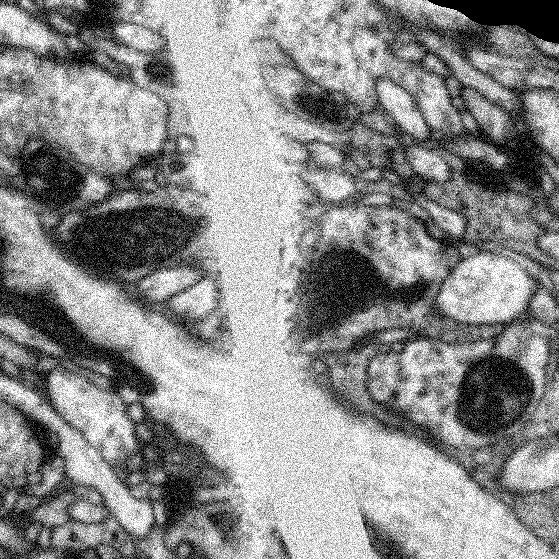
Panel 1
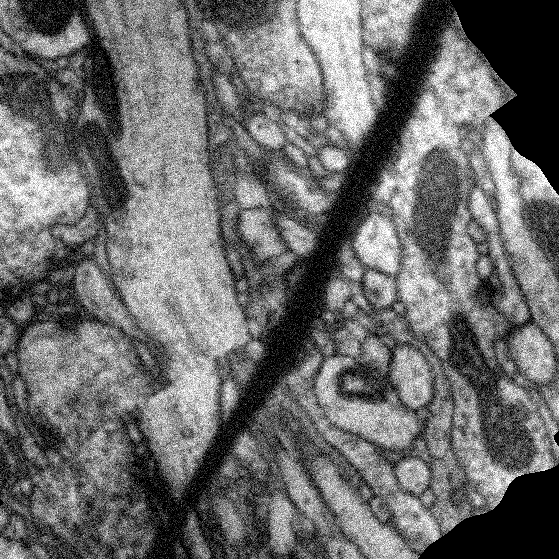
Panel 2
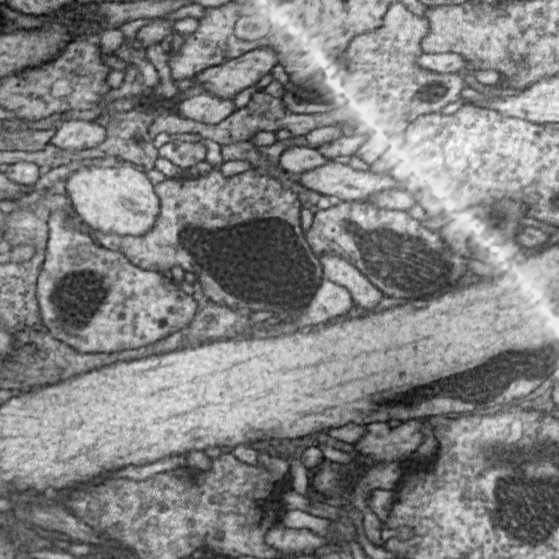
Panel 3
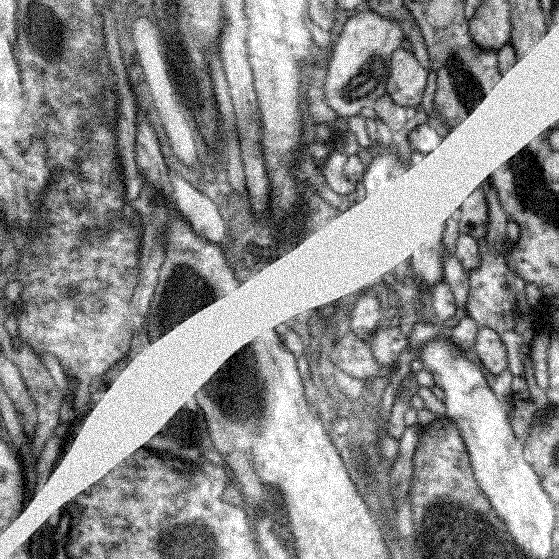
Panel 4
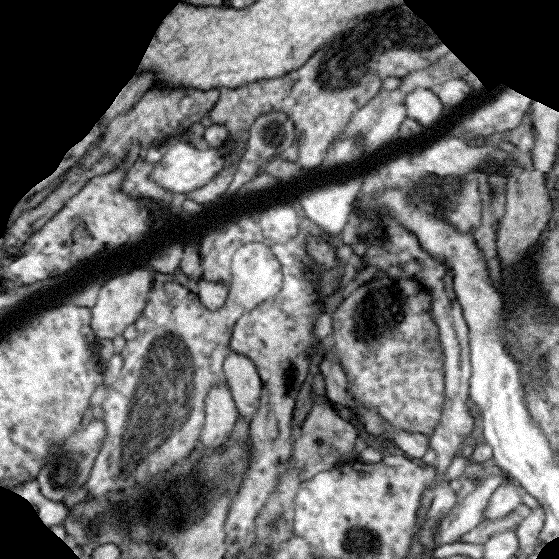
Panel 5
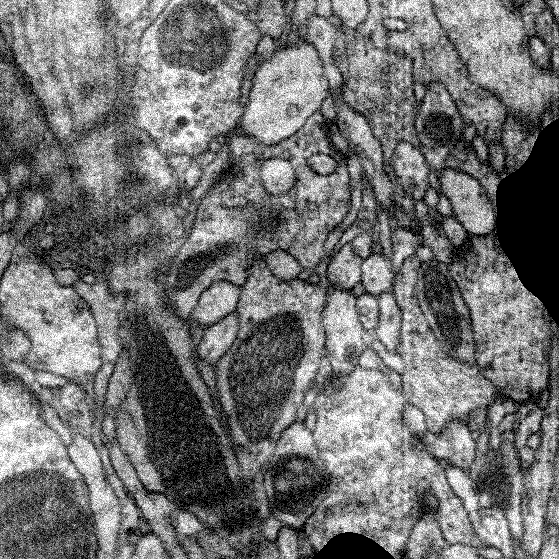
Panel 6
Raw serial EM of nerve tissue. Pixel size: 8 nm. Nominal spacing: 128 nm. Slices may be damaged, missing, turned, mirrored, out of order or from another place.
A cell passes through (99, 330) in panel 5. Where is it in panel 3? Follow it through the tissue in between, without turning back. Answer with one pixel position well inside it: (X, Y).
(334, 178)

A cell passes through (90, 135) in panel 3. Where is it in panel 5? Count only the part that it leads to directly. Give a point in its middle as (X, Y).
(423, 107)

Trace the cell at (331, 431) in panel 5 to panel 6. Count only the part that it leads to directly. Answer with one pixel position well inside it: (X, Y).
(107, 307)

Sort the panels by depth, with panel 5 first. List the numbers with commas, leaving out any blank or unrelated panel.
5, 6, 1, 3, 2, 4

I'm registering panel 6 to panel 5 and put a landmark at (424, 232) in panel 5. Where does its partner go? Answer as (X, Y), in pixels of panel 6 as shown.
(174, 81)

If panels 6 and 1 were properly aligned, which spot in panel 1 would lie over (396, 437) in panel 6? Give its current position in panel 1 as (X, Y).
(105, 91)

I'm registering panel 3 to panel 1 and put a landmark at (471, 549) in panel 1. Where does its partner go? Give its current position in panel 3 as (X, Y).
(32, 443)

